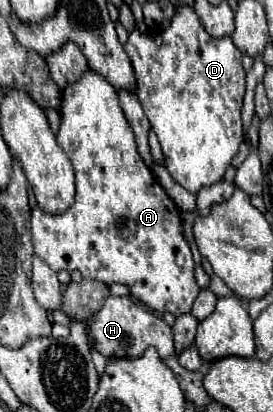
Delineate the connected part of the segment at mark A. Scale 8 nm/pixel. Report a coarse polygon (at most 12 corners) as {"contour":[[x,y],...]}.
{"contour":[[62,89],[75,201],[32,211],[54,271],[190,313],[180,209],[142,161],[116,89]]}

